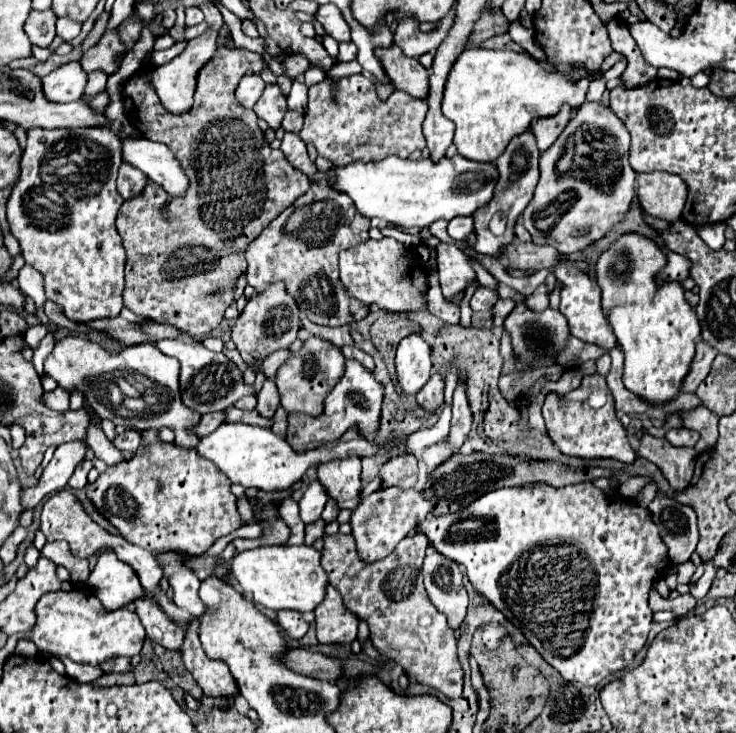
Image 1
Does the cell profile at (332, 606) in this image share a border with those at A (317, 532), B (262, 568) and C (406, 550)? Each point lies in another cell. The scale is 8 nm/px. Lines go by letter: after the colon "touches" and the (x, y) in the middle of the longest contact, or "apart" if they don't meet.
A: apart
B: touches (322, 598)
C: touches (343, 602)

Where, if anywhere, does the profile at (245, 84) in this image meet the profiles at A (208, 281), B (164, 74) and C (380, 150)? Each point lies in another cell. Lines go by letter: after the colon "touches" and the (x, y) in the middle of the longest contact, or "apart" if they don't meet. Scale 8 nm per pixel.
A: touches (237, 86)
B: apart
C: apart

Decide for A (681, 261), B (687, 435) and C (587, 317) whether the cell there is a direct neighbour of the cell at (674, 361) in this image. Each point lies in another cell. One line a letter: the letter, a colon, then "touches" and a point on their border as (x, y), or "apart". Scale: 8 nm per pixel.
A: touches (661, 270)
B: apart
C: touches (604, 311)

